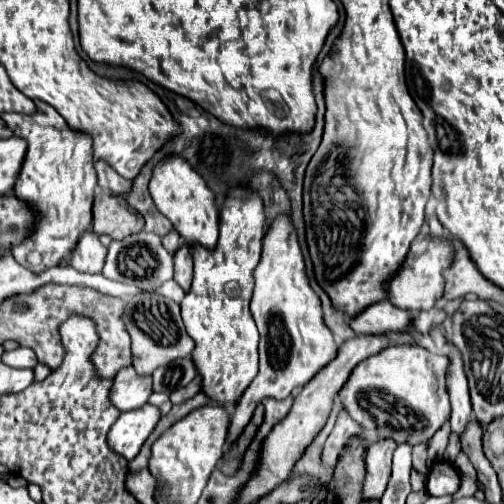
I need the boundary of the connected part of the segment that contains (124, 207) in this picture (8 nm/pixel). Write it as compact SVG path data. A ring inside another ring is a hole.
M98 192L94 200L94 226L96 234L108 234L114 240L122 240L144 228L140 214L136 214L126 202L106 192Z

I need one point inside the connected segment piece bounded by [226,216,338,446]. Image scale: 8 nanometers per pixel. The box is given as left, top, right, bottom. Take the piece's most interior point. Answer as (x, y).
(295, 345)

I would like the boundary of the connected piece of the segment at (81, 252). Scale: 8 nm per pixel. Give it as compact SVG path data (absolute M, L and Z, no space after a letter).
M88 232L84 238L80 238L80 246L76 246L76 254L72 254L72 268L78 272L88 272L88 274L98 274L102 272L106 258L106 248L98 242L98 238Z

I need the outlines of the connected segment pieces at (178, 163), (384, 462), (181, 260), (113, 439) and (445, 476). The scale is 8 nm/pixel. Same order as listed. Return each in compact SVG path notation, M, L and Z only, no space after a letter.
M168 156L154 168L150 180L150 194L154 198L156 208L172 222L174 230L184 238L184 244L188 244L190 248L194 244L200 244L208 250L216 246L220 212L216 208L214 194L212 190L208 190L206 182L188 164L184 164L180 156Z
M378 440L366 452L366 478L362 484L362 500L380 500L388 480L392 466L392 452L396 444L392 440Z
M180 246L180 250L174 254L174 280L180 284L184 292L190 290L192 284L192 254L188 246Z
M144 404L138 410L122 412L108 432L108 446L112 452L124 456L128 462L134 460L160 420L156 406Z
M438 462L426 482L426 492L430 496L444 496L444 494L454 494L460 488L460 476L450 464Z

